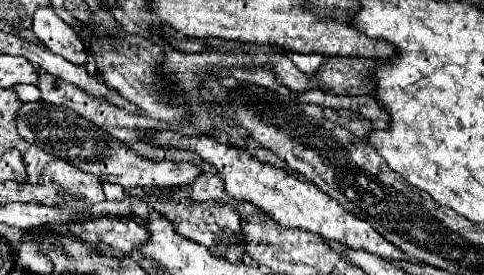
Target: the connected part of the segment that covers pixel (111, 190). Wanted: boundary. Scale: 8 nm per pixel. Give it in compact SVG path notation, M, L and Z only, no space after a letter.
M104 184L104 194L106 194L106 200L128 198L128 192L122 186L118 186L118 184Z

